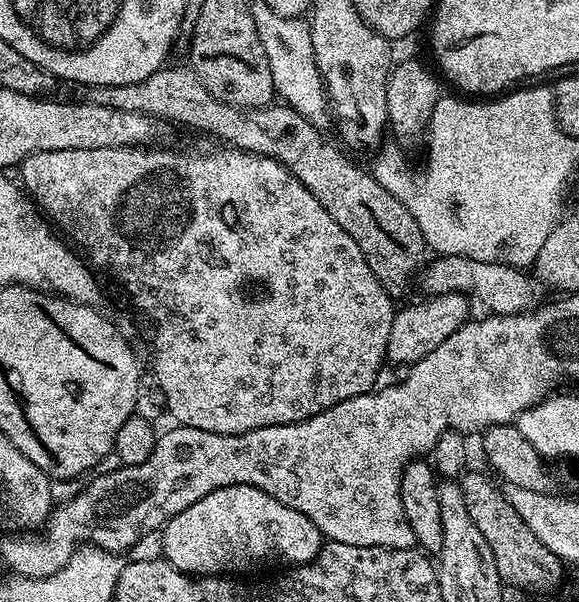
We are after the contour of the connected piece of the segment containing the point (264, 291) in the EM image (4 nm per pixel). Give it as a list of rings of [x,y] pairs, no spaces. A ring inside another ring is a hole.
[[[145,146],[52,150],[51,152],[30,154],[24,162],[20,163],[19,171],[21,170],[22,179],[20,178],[20,181],[23,183],[25,193],[36,203],[42,215],[84,255],[88,265],[94,271],[102,272],[101,270],[109,270],[110,276],[125,289],[126,296],[137,305],[137,310],[143,317],[153,318],[153,342],[157,345],[157,351],[153,354],[153,366],[157,369],[157,382],[161,385],[162,392],[165,393],[165,406],[169,409],[170,416],[174,418],[172,421],[182,426],[199,428],[203,432],[246,434],[252,430],[267,428],[268,426],[286,426],[292,422],[302,422],[319,412],[323,412],[327,408],[331,408],[335,404],[339,404],[343,400],[347,400],[351,396],[370,393],[378,385],[377,373],[380,372],[381,365],[386,365],[387,362],[385,356],[387,352],[387,336],[391,336],[391,324],[393,323],[395,305],[393,306],[394,299],[389,291],[386,290],[385,285],[378,280],[375,272],[371,272],[371,268],[367,268],[367,260],[363,260],[363,252],[359,248],[359,244],[355,244],[355,240],[351,240],[351,236],[347,236],[347,232],[343,232],[343,228],[331,218],[331,212],[327,212],[327,208],[323,208],[323,204],[311,194],[309,189],[289,169],[273,158],[268,158],[263,154],[253,154],[250,150],[238,148],[221,149],[225,150],[201,150],[198,154],[192,154],[189,150],[153,150],[148,154],[148,149]]]

